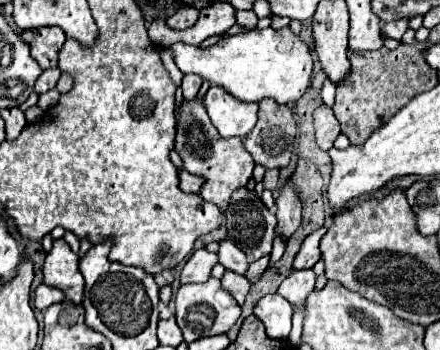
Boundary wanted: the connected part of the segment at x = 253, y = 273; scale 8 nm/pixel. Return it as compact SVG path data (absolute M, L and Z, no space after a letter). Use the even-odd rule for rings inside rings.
M270 255L264 256L259 260L252 262L249 265L249 268L245 275L247 279L249 279L252 283L256 283L261 277L262 273L266 270L269 264L269 259L270 259Z

